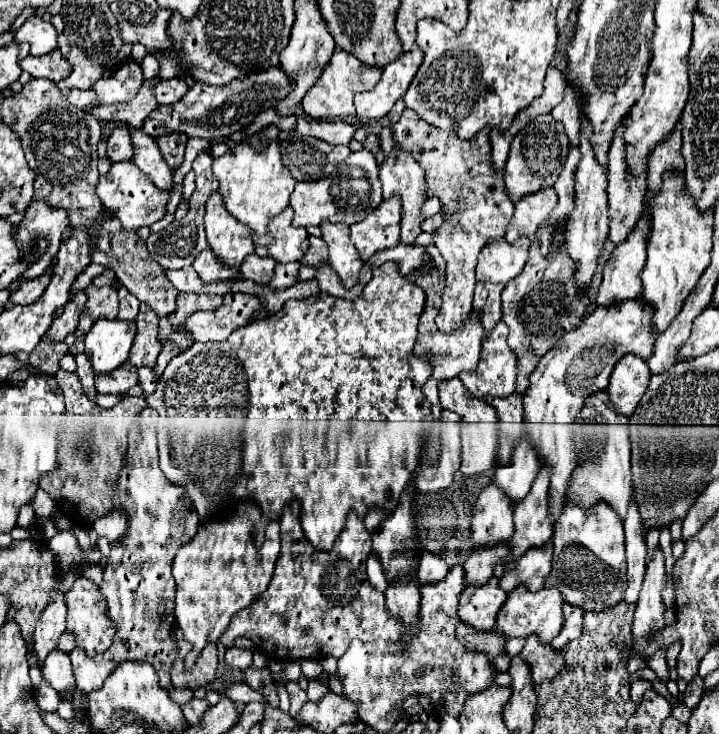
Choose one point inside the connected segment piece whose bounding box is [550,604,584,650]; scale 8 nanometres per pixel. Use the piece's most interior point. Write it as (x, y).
(572, 628)

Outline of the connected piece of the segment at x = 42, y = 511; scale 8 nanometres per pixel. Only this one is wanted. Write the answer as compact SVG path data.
M38 490L36 496L34 496L32 506L34 506L34 510L36 510L36 516L38 516L40 520L46 520L46 518L52 514L52 510L54 510L56 504L54 504L54 500L52 500L44 490Z

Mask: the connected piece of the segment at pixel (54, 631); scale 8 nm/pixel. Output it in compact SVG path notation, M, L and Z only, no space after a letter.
M68 574L62 580L62 594L54 598L52 604L48 604L48 608L42 612L40 622L36 624L34 630L34 650L38 656L38 666L44 666L46 656L56 648L60 634L66 630L66 602L64 602L64 594L70 590L70 586L74 584L74 580L78 578L78 574Z

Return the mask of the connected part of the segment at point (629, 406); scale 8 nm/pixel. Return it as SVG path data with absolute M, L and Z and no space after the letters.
M628 354L624 356L618 366L614 368L610 376L610 384L606 388L606 394L612 402L612 406L624 414L634 414L634 408L638 406L642 394L646 392L646 382L650 380L652 372L642 358Z

